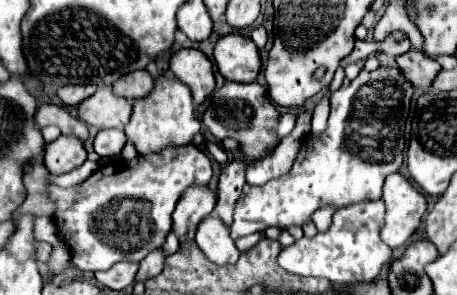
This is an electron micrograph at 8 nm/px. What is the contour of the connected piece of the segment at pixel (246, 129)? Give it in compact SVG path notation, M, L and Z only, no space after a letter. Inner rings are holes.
M226 82L218 92L212 94L212 102L202 116L204 126L216 140L224 140L224 138L238 140L240 150L248 160L258 160L268 156L280 144L280 138L276 136L278 120L280 120L278 108L268 100L266 86L258 82L250 82L250 84Z

